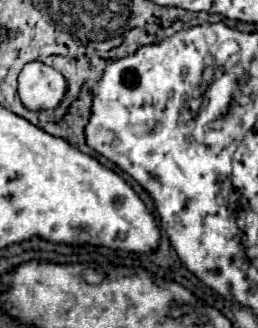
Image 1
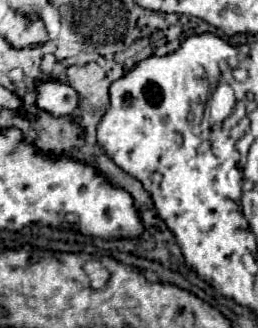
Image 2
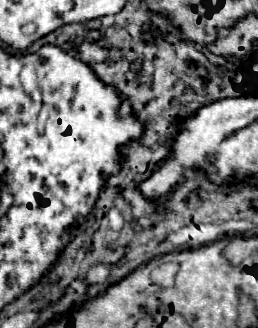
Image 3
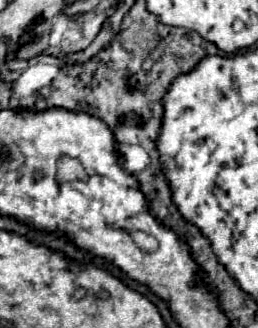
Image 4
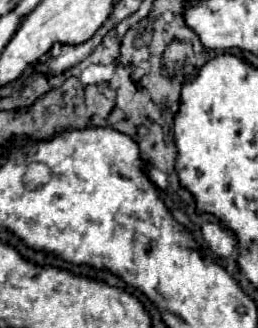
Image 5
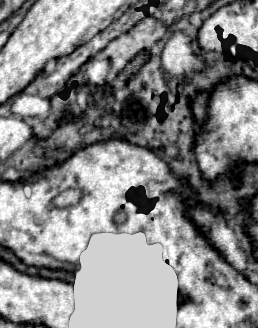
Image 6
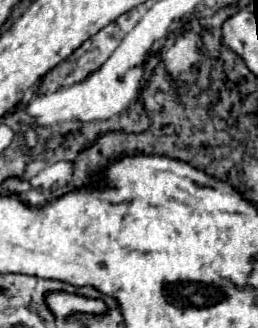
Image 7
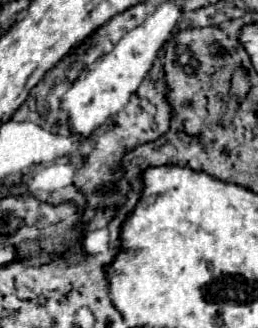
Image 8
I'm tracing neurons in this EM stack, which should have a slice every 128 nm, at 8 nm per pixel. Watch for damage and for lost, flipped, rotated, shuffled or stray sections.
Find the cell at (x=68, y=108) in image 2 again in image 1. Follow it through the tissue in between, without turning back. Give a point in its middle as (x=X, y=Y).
(x=40, y=90)

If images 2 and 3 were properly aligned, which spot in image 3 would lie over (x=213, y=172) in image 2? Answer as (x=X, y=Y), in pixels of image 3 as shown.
(x=44, y=172)

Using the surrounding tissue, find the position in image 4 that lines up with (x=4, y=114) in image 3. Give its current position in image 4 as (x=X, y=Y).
(x=253, y=114)

